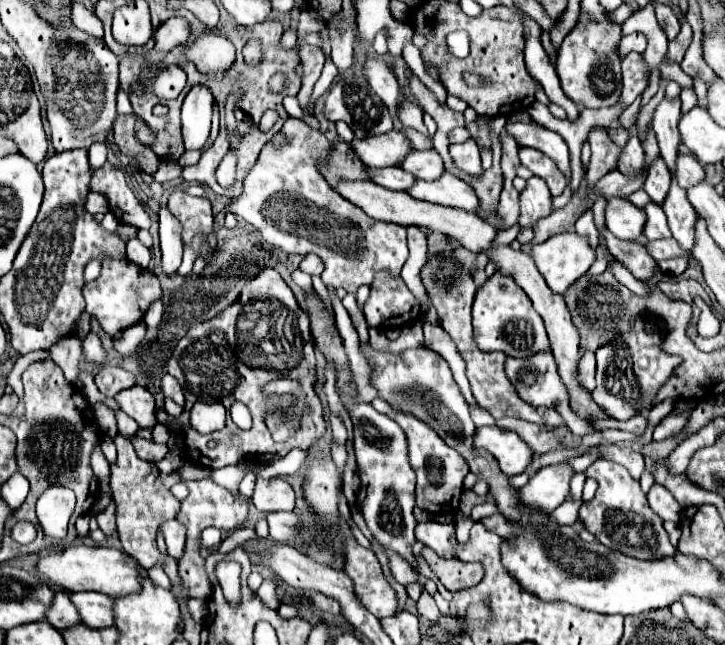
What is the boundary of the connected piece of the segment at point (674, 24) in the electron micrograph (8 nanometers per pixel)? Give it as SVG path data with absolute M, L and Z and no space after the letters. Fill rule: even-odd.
M655 3L655 15L661 28L667 33L667 39L673 41L680 31L680 23L671 7Z

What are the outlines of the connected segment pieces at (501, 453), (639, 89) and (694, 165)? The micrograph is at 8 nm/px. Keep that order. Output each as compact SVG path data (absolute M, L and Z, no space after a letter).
M479 427L473 435L473 449L491 453L507 477L523 473L533 459L533 451L515 431L499 427Z
M629 53L621 60L622 89L617 105L631 105L645 91L645 63L639 53Z
M679 153L677 161L675 161L673 177L675 177L677 185L681 185L683 189L687 189L687 187L699 183L705 177L705 169L703 169L703 165L693 155Z

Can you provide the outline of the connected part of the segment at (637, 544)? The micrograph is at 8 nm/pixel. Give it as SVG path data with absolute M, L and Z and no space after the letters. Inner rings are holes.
M597 459L585 475L595 477L599 483L593 501L583 503L579 509L579 521L589 533L593 533L609 549L617 549L635 559L663 559L675 555L675 547L669 543L663 521L651 513L639 481L633 479L623 465Z

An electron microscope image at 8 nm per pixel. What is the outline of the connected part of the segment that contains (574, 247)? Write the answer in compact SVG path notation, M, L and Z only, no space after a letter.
M559 233L531 247L531 257L553 293L565 293L595 261L595 251L577 233Z

